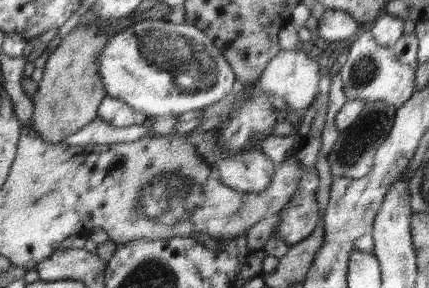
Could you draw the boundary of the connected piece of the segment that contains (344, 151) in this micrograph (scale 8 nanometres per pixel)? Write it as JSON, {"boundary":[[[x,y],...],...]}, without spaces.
{"boundary":[[[368,101],[364,110],[358,114],[358,118],[339,132],[339,137],[330,149],[327,157],[332,178],[350,177],[360,178],[366,175],[372,168],[376,149],[382,141],[388,137],[390,129],[394,126],[397,107],[392,104],[385,104],[383,101]]]}

